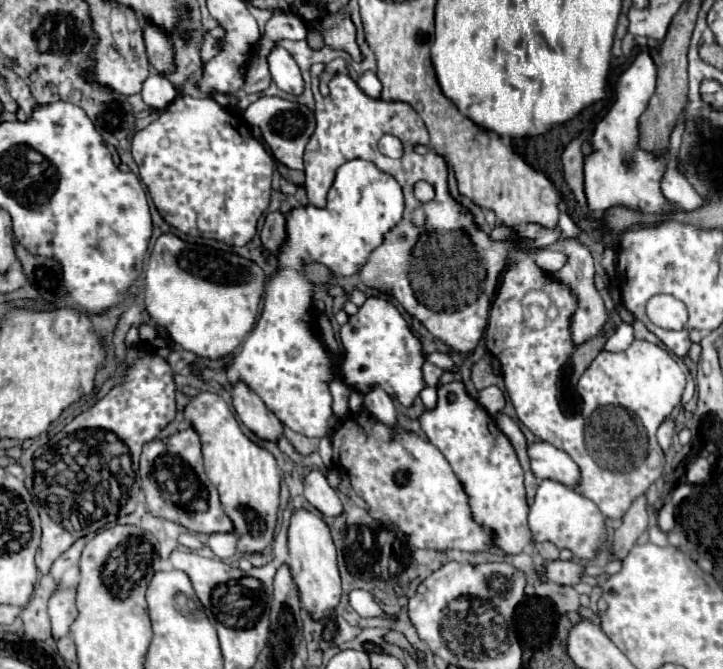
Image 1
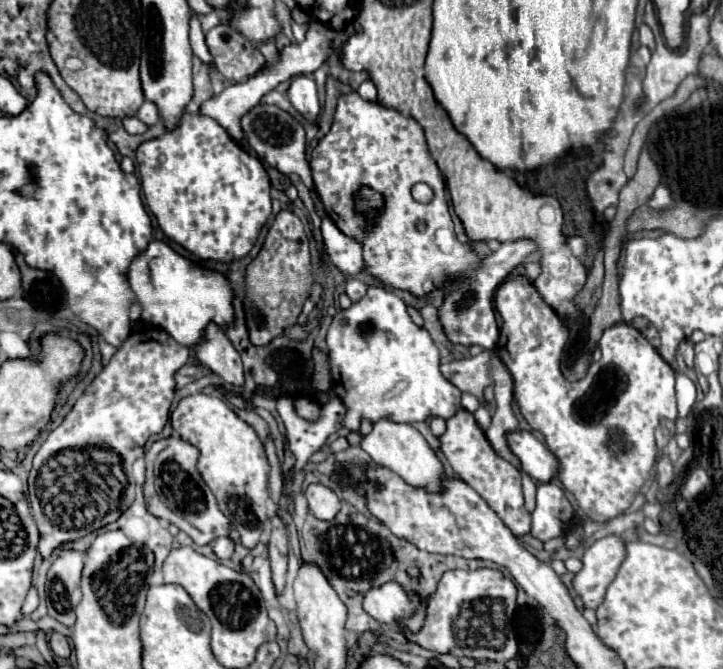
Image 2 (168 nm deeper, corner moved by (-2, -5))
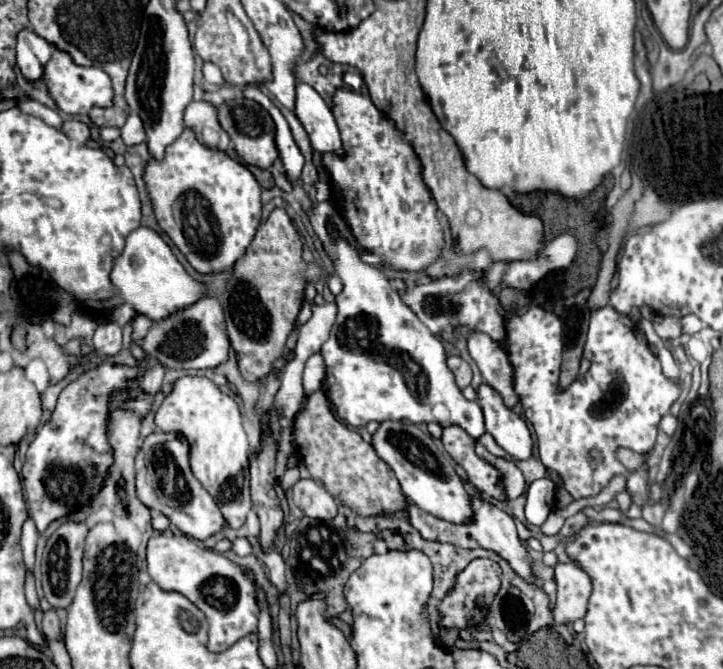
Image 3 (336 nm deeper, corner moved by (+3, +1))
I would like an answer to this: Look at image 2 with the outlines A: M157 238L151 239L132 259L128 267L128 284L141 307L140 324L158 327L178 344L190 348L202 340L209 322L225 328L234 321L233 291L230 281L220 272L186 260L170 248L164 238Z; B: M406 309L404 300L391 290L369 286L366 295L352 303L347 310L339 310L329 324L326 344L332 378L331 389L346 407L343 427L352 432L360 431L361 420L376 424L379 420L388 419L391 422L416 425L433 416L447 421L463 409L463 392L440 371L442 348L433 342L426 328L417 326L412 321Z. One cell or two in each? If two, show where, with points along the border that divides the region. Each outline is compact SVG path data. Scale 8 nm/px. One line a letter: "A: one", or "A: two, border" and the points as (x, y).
A: one
B: one

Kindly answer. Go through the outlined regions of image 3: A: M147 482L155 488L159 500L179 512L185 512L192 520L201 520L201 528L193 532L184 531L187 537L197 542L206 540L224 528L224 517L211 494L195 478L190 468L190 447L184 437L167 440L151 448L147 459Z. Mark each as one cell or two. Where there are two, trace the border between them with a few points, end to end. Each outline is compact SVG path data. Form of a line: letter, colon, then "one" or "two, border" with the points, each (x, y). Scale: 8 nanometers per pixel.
A: one

